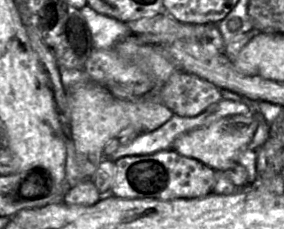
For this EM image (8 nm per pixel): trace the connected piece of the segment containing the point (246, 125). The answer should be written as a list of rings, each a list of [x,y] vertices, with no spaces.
[[[234,115],[225,117],[206,127],[181,134],[173,142],[172,150],[181,155],[197,159],[214,171],[218,170],[225,172],[231,167],[239,164],[238,157],[240,153],[250,143],[261,121],[263,121],[261,115]]]

